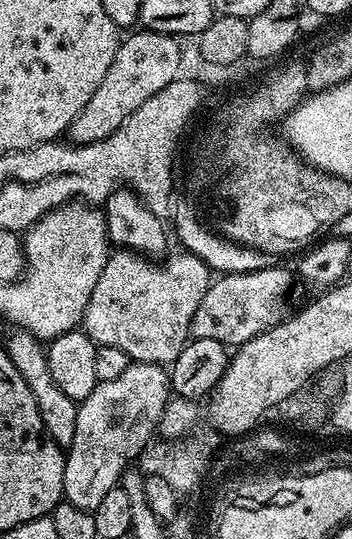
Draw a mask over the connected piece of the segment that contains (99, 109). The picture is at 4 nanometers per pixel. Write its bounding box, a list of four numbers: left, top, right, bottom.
[66,30,180,144]

